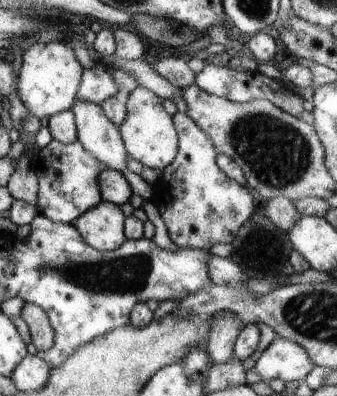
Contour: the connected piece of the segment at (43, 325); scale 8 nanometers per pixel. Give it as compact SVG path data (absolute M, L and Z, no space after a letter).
M25 303L20 317L24 319L31 333L31 341L42 355L48 355L55 344L55 331L48 314L39 305Z

